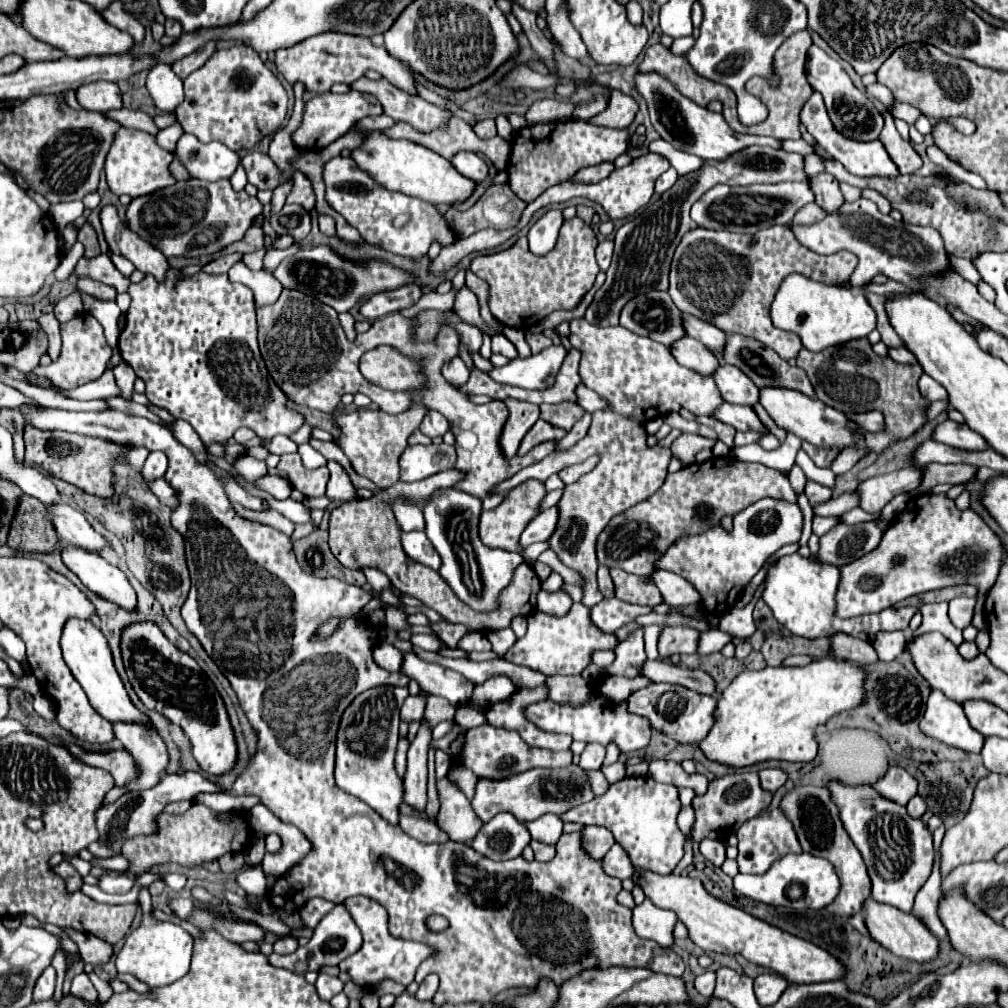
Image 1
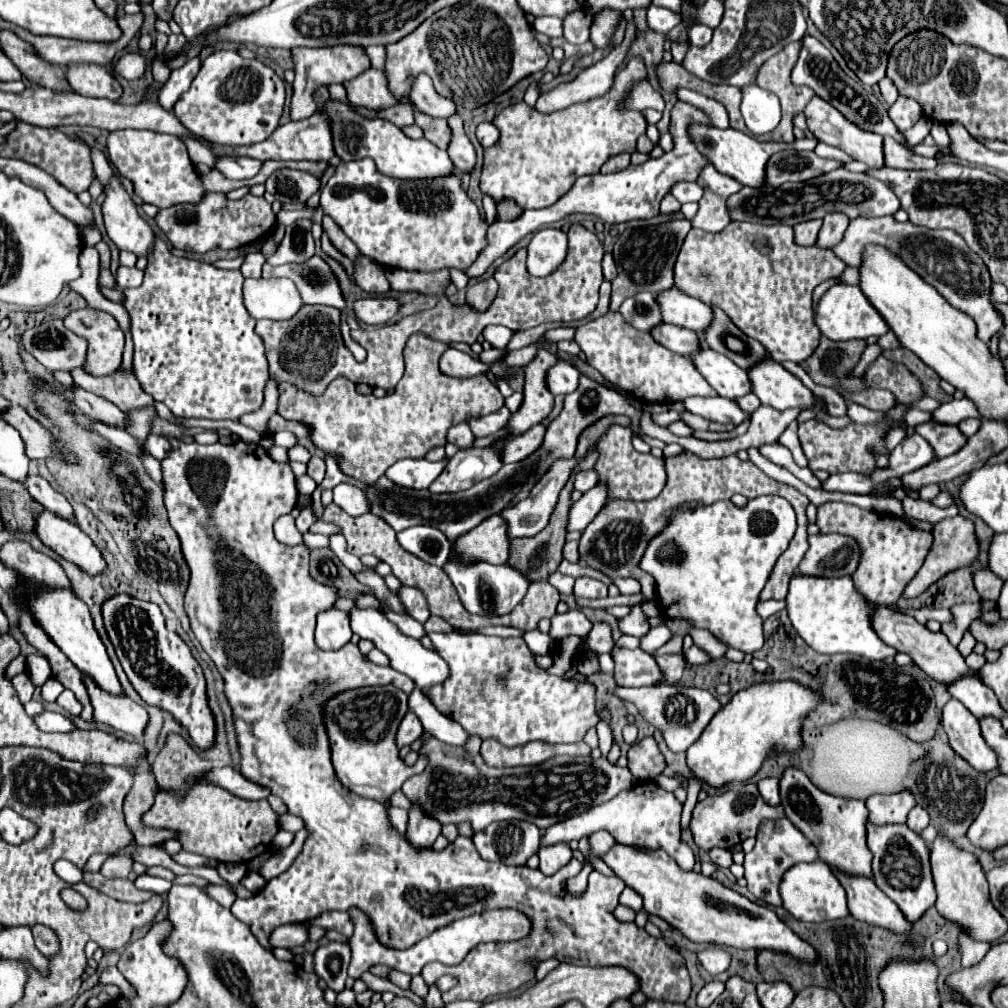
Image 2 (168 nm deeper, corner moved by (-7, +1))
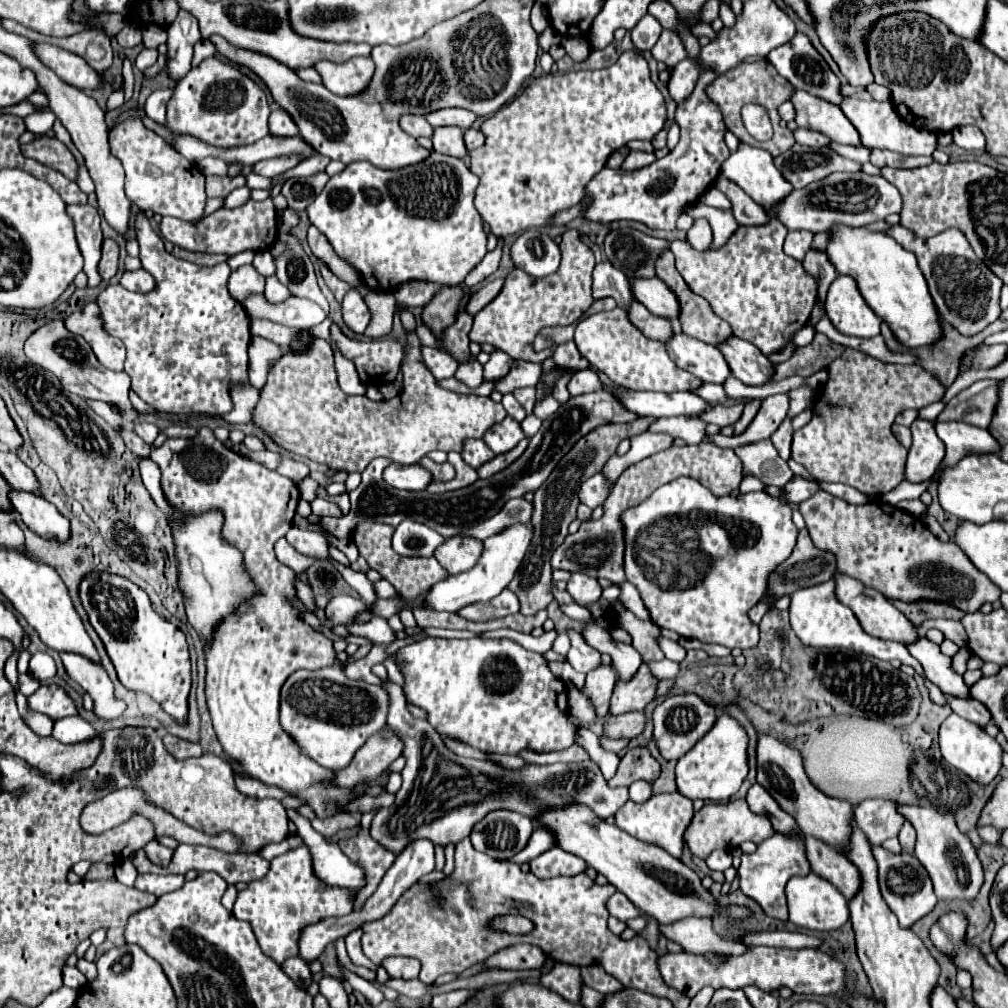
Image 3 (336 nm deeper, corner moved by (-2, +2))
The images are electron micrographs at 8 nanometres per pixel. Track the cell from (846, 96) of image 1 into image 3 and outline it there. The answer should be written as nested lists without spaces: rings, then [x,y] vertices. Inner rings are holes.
[[[796,33],[790,43],[784,43],[782,47],[776,47],[774,51],[770,51],[770,55],[766,59],[770,63],[774,63],[776,71],[784,79],[788,79],[796,89],[802,89],[802,91],[806,91],[806,93],[810,93],[814,97],[826,99],[828,103],[842,105],[844,95],[840,93],[840,79],[832,73],[832,69],[824,61],[824,57],[814,49],[814,45],[810,43],[810,39],[804,33]]]

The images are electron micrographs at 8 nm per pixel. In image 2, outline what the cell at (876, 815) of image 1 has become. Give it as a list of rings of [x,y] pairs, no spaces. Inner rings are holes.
[[[867,824],[867,844],[873,852],[873,880],[899,906],[905,920],[919,920],[935,904],[935,886],[929,868],[929,848],[919,834],[901,826]]]

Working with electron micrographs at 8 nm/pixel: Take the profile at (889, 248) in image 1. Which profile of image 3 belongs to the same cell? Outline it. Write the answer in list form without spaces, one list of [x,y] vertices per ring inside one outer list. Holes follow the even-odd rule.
[[[892,225],[884,233],[894,237],[904,249],[916,255],[930,295],[940,311],[940,317],[954,329],[958,329],[962,335],[976,335],[1000,317],[998,293],[1002,281],[986,267],[986,263],[982,263],[982,259],[974,255],[970,243],[966,241],[960,229],[946,229],[928,239],[918,237],[902,225]]]

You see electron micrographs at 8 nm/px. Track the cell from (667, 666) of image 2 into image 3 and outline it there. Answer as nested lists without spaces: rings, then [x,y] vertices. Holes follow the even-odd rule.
[[[642,663],[638,675],[634,675],[630,683],[616,683],[610,701],[610,713],[620,715],[628,711],[642,711],[648,703],[656,699],[658,683],[660,681],[652,675],[648,663]]]

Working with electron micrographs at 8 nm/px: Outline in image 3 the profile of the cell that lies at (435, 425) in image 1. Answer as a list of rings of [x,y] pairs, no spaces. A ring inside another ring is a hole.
[[[464,439],[462,443],[462,459],[472,465],[474,469],[478,469],[482,463],[486,463],[486,459],[492,459],[494,453],[490,451],[490,447],[486,447],[486,443],[482,439]]]

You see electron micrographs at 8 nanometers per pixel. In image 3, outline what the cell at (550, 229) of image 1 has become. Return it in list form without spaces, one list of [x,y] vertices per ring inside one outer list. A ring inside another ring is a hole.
[[[528,229],[512,245],[512,263],[528,275],[546,277],[560,265],[560,247],[540,229]]]

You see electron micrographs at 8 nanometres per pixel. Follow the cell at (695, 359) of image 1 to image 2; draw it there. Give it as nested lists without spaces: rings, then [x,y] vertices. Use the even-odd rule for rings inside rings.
[[[659,324],[659,328],[651,330],[651,336],[665,348],[669,348],[675,354],[681,356],[689,356],[691,352],[695,352],[695,348],[699,348],[699,338],[695,336],[695,332],[687,330],[687,328],[679,328],[675,324]]]

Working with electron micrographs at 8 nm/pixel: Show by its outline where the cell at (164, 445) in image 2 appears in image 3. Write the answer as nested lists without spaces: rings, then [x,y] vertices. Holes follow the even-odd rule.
[[[138,423],[138,425],[134,425],[134,431],[136,431],[150,447],[152,447],[156,435],[158,435],[158,427],[152,425],[152,423]]]

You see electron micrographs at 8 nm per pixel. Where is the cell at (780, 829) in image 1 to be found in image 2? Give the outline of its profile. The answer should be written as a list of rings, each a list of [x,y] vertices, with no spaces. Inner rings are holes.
[[[787,818],[783,820],[767,820],[767,824],[763,822],[759,832],[757,832],[757,844],[755,848],[745,854],[745,880],[747,880],[747,890],[771,904],[771,906],[781,906],[781,896],[779,896],[779,880],[783,878],[783,874],[799,864],[799,862],[815,862],[817,860],[817,848],[811,844],[811,840],[807,840]]]

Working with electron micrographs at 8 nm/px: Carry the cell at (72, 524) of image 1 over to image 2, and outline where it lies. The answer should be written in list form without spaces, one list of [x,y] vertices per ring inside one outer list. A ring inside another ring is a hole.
[[[31,474],[27,476],[27,480],[23,480],[25,488],[29,490],[29,494],[47,510],[55,512],[57,516],[61,518],[67,518],[67,520],[73,520],[73,508],[71,504],[67,502],[67,498],[57,492],[45,478],[41,478],[39,474]]]

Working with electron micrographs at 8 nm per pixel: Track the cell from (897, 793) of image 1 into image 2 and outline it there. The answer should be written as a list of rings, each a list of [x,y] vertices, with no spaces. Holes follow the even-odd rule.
[[[911,792],[899,794],[877,794],[871,796],[867,802],[869,808],[869,822],[875,826],[887,824],[905,824],[909,810],[915,806],[915,798]]]

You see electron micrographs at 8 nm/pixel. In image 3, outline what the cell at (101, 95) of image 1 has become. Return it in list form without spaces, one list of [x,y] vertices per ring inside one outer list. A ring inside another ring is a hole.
[[[32,43],[32,45],[34,45],[34,53],[42,57],[42,61],[50,65],[50,69],[68,85],[76,89],[100,89],[102,87],[102,75],[94,71],[86,63],[86,59],[82,59],[80,55],[60,49],[60,47],[46,45],[46,43],[38,43],[38,45]]]

